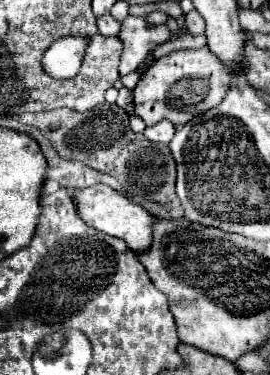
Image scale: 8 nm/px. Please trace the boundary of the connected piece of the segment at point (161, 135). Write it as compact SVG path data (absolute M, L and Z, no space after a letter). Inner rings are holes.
M162 120L150 128L144 130L144 136L150 140L150 142L160 142L160 144L168 144L174 136L174 124L168 122L168 120Z

